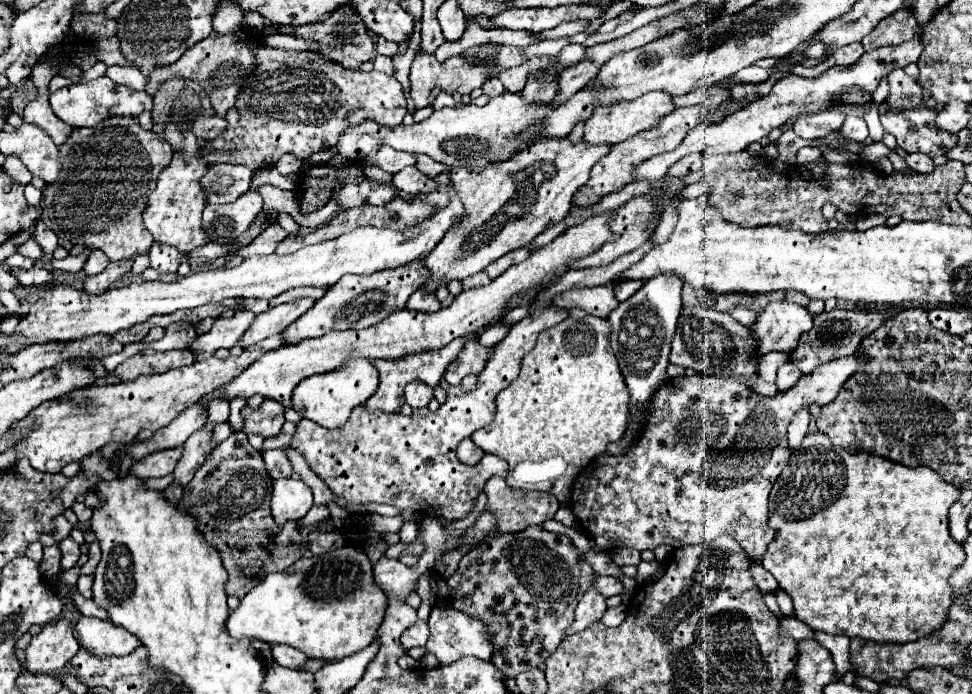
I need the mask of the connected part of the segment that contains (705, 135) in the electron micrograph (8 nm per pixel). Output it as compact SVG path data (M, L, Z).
M916 36L906 44L898 44L894 48L886 46L886 48L876 48L870 52L864 52L854 64L850 66L836 66L830 68L826 72L822 72L818 78L800 78L796 74L788 74L780 80L774 82L772 90L768 96L748 104L746 108L730 114L726 120L712 124L712 126L704 126L700 124L698 128L690 130L686 134L686 138L682 140L682 144L670 152L658 154L650 160L644 160L636 172L634 172L634 180L658 180L666 174L666 170L680 158L692 154L692 152L702 152L702 154L736 154L746 150L752 142L762 140L764 136L770 134L770 130L774 128L782 128L790 118L796 118L800 114L816 114L820 110L826 108L836 108L840 106L840 102L836 98L842 96L844 88L848 86L858 86L862 92L874 92L876 86L880 84L882 78L886 78L892 70L896 68L904 68L912 62L918 62L918 56L922 52L922 40Z

